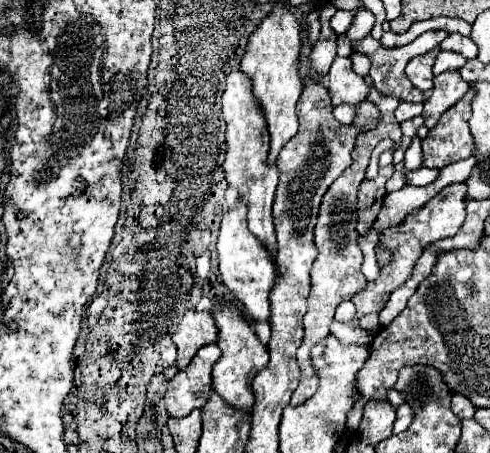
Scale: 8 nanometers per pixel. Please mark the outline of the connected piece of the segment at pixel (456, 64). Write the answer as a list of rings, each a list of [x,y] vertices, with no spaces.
[[[441,52],[437,56],[437,62],[433,66],[433,74],[443,74],[447,70],[459,70],[467,60],[461,56],[461,54],[455,54],[455,52]]]

